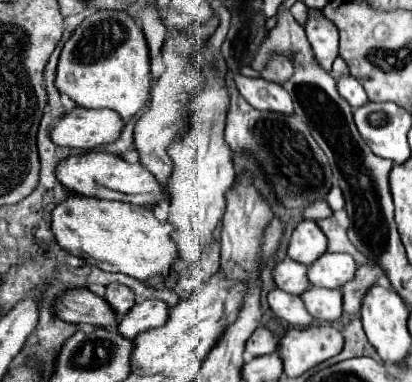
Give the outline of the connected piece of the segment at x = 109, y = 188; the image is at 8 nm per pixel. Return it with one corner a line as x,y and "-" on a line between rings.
86,153
86,155
68,157
56,167
56,177
72,193
80,193
84,197
128,201
140,207
158,205
160,201
170,201
170,195
164,191
164,187
156,181
156,177
150,171
146,171
140,163
132,165
112,153

